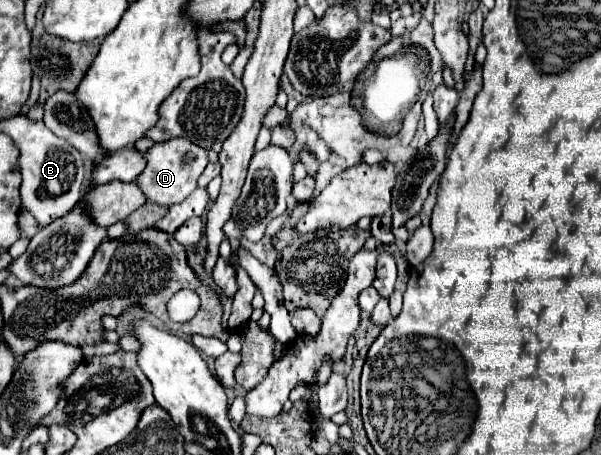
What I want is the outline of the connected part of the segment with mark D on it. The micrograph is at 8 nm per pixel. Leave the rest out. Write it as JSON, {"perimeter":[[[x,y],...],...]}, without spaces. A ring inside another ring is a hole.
{"perimeter":[[[170,138],[170,142],[158,142],[150,150],[146,150],[144,158],[146,168],[136,178],[136,184],[140,186],[148,202],[154,202],[158,206],[172,206],[194,192],[196,182],[208,164],[208,150],[186,138]]]}

